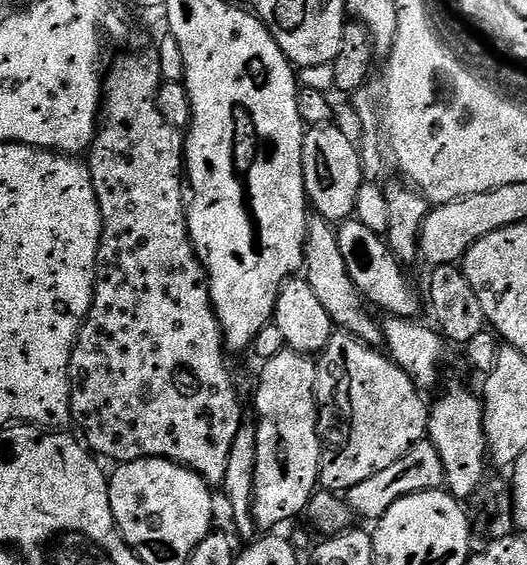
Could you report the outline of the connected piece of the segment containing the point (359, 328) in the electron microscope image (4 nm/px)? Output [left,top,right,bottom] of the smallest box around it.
[303,216,385,347]

